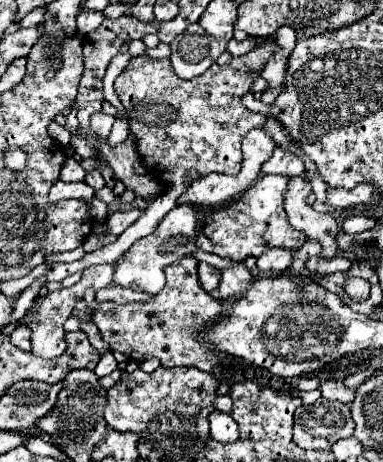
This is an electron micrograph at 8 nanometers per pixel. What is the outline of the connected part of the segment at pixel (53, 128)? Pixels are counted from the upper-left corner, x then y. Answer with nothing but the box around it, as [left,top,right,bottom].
[49,121,71,147]

